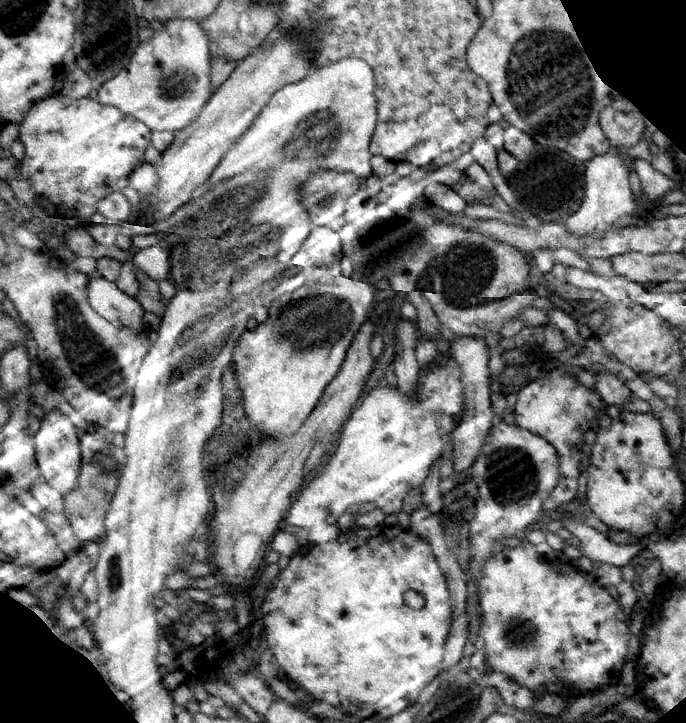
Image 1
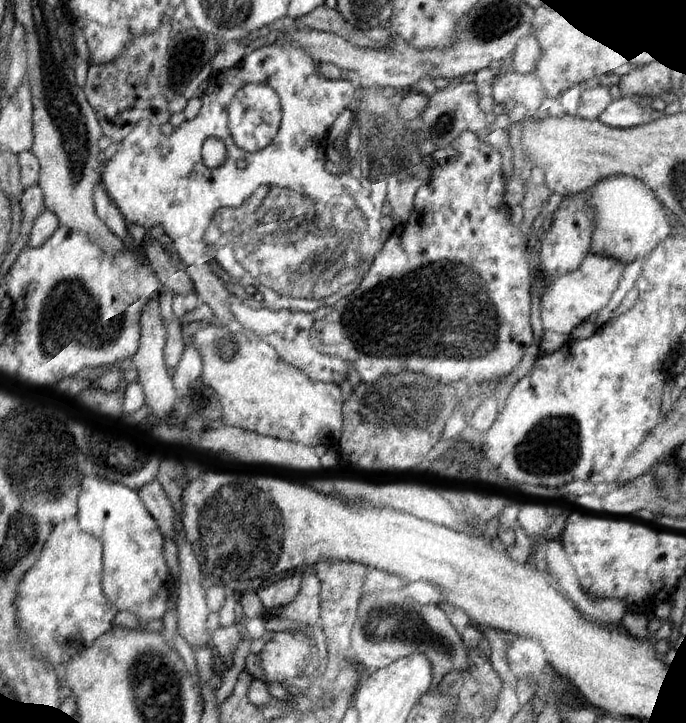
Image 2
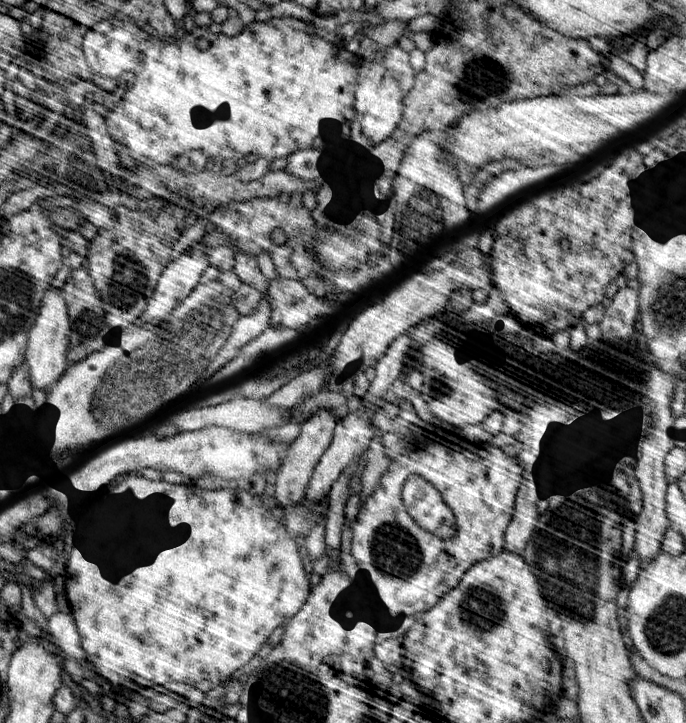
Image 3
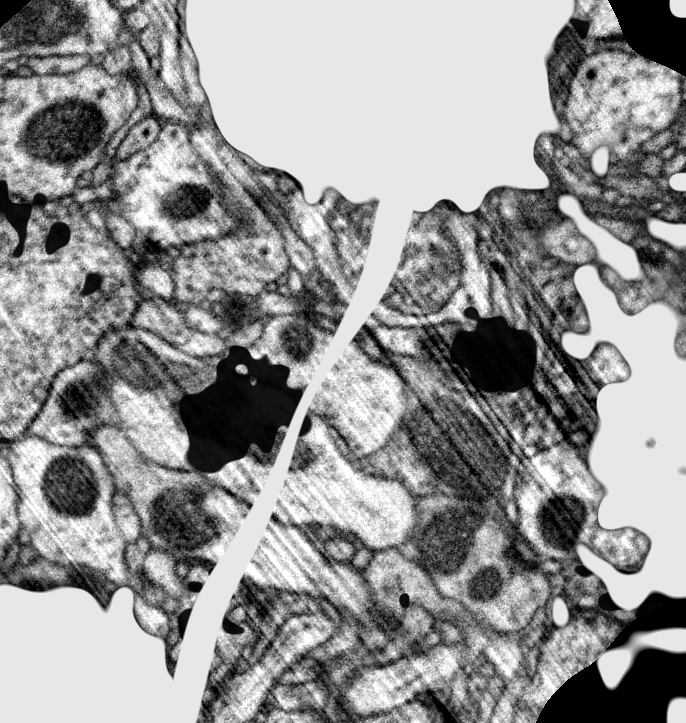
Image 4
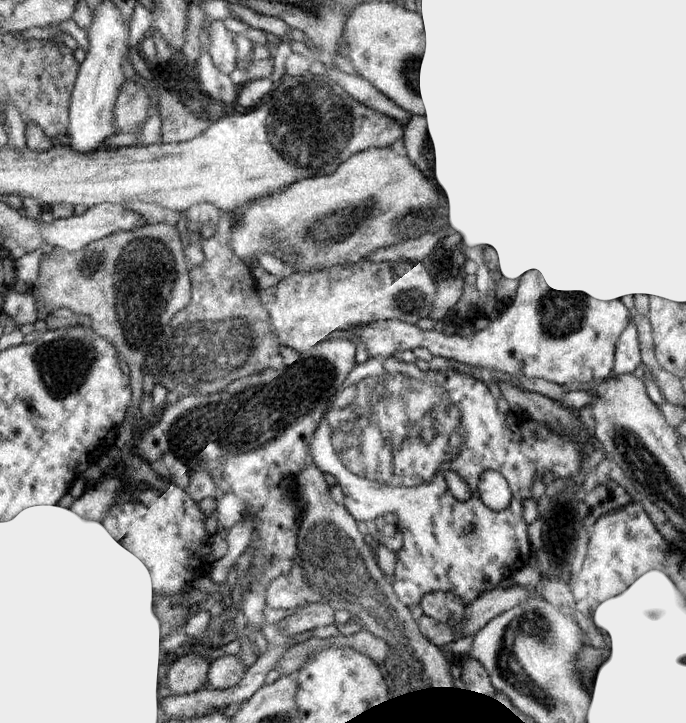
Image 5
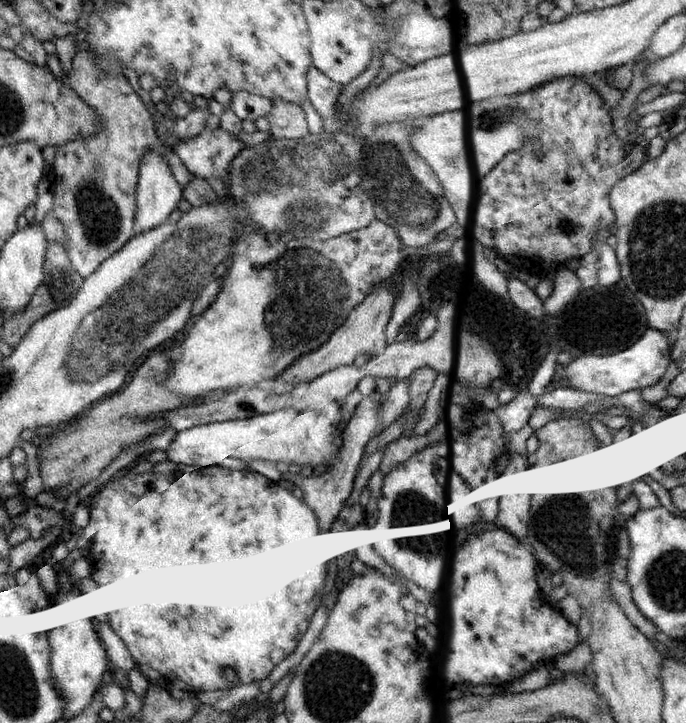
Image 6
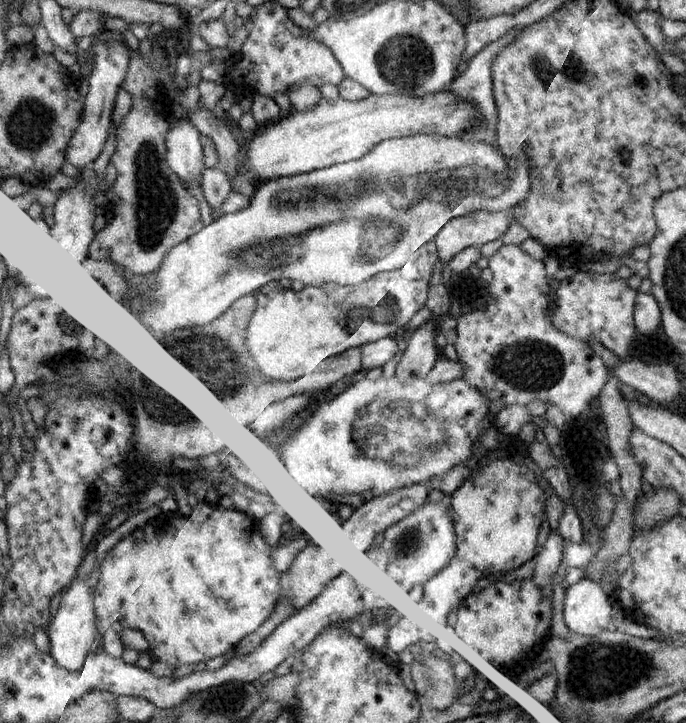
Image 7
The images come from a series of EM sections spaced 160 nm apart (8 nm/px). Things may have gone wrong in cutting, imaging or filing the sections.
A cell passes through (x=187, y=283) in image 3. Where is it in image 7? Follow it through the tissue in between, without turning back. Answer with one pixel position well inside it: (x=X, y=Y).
(x=184, y=148)

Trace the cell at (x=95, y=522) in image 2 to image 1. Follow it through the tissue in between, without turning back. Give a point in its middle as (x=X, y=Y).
(x=166, y=85)

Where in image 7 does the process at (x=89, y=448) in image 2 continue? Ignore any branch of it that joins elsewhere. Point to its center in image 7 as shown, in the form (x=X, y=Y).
(x=475, y=85)

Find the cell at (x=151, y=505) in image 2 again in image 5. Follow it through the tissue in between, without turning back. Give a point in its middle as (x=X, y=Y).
(x=360, y=89)

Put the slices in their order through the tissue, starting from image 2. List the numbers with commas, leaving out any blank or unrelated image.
2, 5, 4, 7, 1, 6, 3

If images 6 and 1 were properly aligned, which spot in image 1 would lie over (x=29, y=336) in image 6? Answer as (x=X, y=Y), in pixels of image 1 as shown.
(x=107, y=519)

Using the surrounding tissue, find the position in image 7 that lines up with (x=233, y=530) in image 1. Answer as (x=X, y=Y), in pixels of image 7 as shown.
(x=129, y=449)

